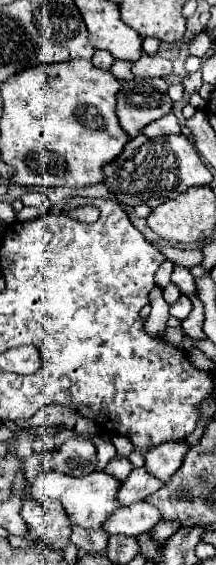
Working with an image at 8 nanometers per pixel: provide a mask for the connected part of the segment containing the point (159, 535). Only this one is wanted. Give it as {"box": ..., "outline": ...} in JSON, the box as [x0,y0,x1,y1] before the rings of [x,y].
{"box":[151,522,181,544],"outline":[[[159,522],[159,524],[155,526],[155,530],[151,530],[151,534],[153,534],[153,538],[161,544],[161,542],[165,542],[169,536],[173,536],[179,528],[181,528],[181,526],[179,526],[177,522]]]}

